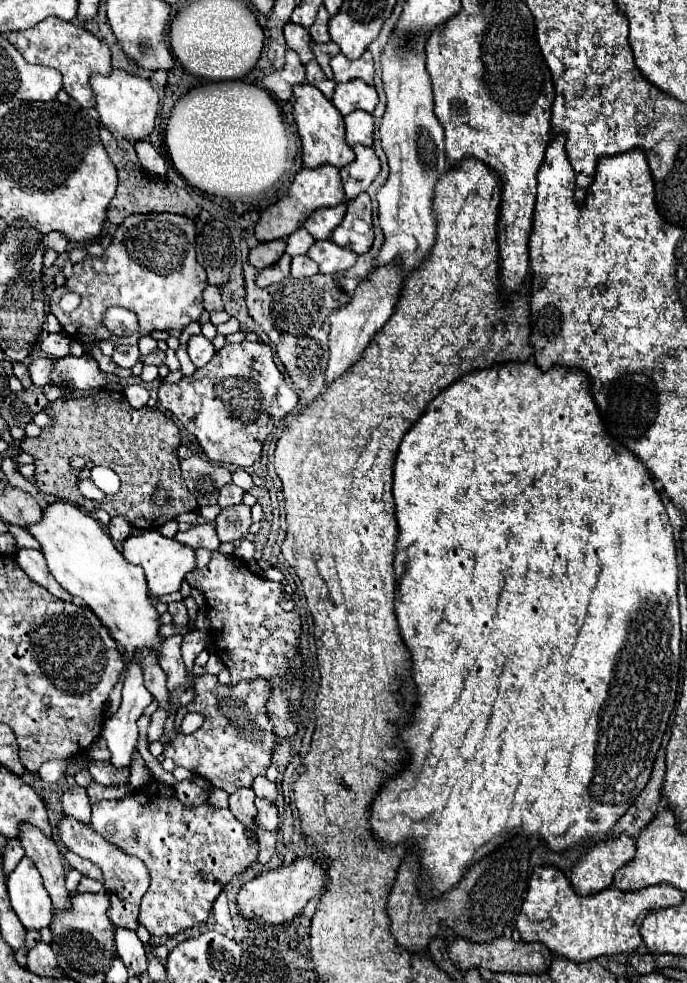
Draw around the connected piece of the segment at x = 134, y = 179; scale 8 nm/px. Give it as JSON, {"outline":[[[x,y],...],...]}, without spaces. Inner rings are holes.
{"outline":[[[101,126],[101,142],[111,158],[111,162],[117,166],[117,172],[119,172],[119,186],[117,186],[117,194],[115,198],[111,200],[109,208],[107,208],[107,218],[109,222],[113,224],[121,224],[127,216],[131,214],[147,214],[147,212],[175,212],[175,214],[183,214],[191,220],[197,218],[199,214],[199,206],[193,202],[193,198],[183,190],[183,188],[177,188],[175,184],[167,182],[165,178],[157,176],[157,174],[151,174],[147,172],[139,162],[137,162],[137,154],[133,150],[133,144],[131,142],[117,142],[103,126]]]}

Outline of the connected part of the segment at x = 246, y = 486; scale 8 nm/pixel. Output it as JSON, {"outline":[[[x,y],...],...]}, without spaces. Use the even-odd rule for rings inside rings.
{"outline":[[[235,470],[235,472],[233,472],[233,480],[231,480],[231,482],[233,482],[233,484],[237,484],[239,488],[243,488],[245,492],[253,488],[253,480],[251,480],[251,476],[249,476],[245,470]]]}

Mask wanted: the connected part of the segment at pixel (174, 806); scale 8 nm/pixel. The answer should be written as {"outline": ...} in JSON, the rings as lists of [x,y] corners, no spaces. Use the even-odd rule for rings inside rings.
{"outline":[[[155,780],[123,800],[103,800],[95,804],[91,828],[119,850],[125,850],[125,854],[133,854],[145,862],[151,876],[151,886],[141,900],[139,924],[147,926],[151,936],[175,936],[203,924],[225,884],[229,884],[235,876],[245,872],[251,862],[257,860],[257,842],[249,842],[245,836],[245,826],[231,814],[231,810],[215,810],[209,804],[189,810],[177,800],[173,788]],[[109,822],[115,824],[113,834],[107,832]]]}

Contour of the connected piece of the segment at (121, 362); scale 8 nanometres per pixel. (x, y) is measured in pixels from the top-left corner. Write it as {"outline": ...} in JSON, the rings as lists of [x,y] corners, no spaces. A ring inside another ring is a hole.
{"outline":[[[117,346],[111,354],[111,360],[121,368],[133,368],[139,360],[139,348],[137,346]]]}

